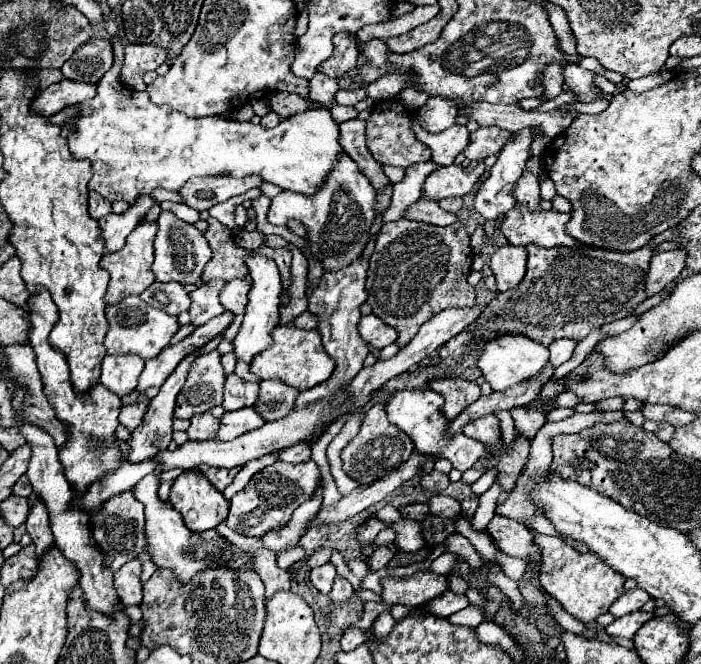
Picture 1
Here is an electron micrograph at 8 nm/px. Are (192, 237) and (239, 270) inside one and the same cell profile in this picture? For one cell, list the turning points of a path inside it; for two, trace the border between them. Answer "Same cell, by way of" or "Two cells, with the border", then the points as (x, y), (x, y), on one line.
Two cells, with the border (202, 282), (203, 269), (212, 257), (212, 249), (209, 247), (204, 233)

